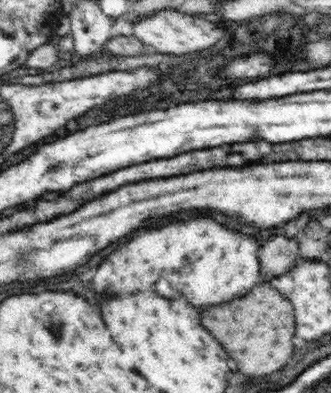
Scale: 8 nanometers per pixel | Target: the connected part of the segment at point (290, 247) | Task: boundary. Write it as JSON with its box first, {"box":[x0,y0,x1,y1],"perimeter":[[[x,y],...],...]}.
{"box":[258,235,299,282],"perimeter":[[[293,235],[271,237],[265,245],[260,245],[258,251],[261,279],[270,282],[277,275],[285,275],[299,256],[298,242]]]}

